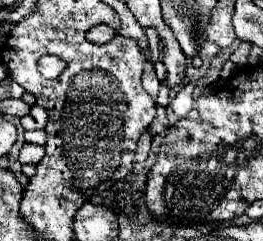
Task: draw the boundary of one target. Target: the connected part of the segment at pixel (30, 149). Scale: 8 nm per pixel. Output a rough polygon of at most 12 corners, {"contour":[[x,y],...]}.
{"contour":[[23,144],[19,162],[39,164],[43,146]]}

